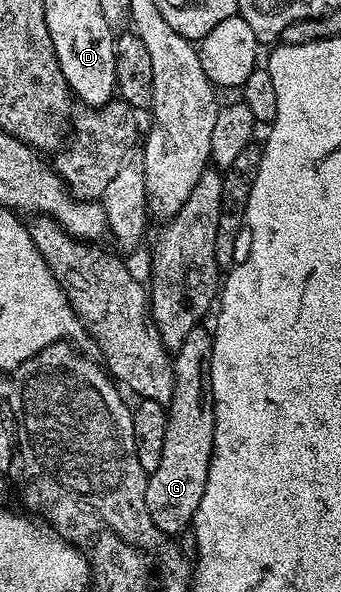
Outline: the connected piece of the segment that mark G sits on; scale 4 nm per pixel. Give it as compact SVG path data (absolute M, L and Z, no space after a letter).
M201 324L186 336L182 348L175 351L172 371L174 372L174 392L172 399L166 403L168 423L166 424L166 440L162 444L162 461L154 472L148 475L146 484L146 508L154 520L154 524L166 536L179 536L183 530L193 525L200 513L202 496L206 492L206 480L210 472L210 464L214 461L214 447L218 442L218 419L214 388L210 384L210 364L212 363L213 331Z

